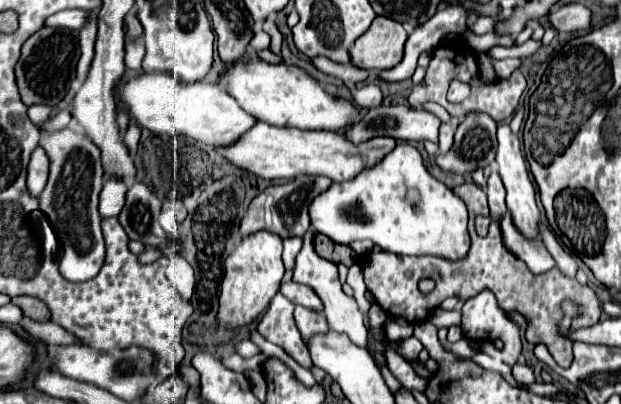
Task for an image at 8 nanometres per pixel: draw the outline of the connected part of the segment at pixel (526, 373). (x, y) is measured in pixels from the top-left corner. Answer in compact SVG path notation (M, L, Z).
M516 363L514 367L512 367L512 377L518 381L518 383L532 383L534 381L534 373L532 373L532 369L528 367L528 365L520 365L520 363Z

